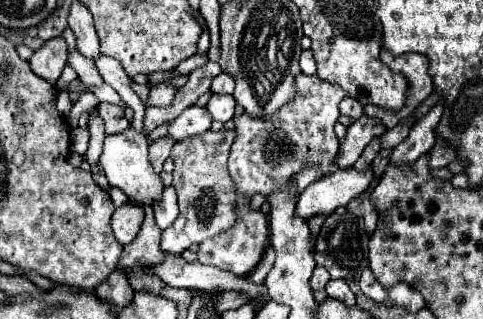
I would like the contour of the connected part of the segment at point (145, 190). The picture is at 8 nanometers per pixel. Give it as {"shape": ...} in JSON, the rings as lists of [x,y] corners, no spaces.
{"shape":[[[127,128],[121,134],[113,134],[105,138],[103,154],[101,154],[101,166],[105,170],[105,176],[111,186],[121,188],[129,198],[135,198],[141,206],[151,206],[153,200],[157,200],[163,192],[161,178],[153,172],[149,158],[147,158],[147,138],[139,134],[133,128]]]}

